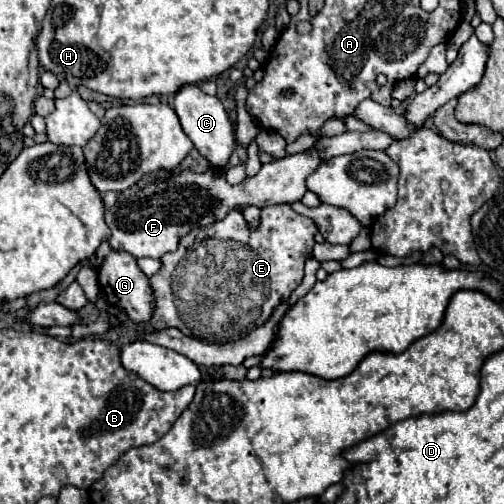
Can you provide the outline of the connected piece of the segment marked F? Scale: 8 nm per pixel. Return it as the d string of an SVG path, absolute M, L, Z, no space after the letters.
M309 148L305 152L275 160L271 164L263 164L257 176L245 178L237 186L227 184L225 176L217 168L207 170L207 174L191 174L189 170L185 170L171 178L155 180L145 188L133 186L121 192L115 206L105 212L107 226L111 228L109 246L111 250L129 252L135 258L161 258L163 254L173 252L177 248L181 236L189 234L193 228L209 226L213 222L223 220L233 208L265 208L273 204L291 204L301 200L307 192L307 176L313 174L321 162L323 160L319 158L319 150Z

